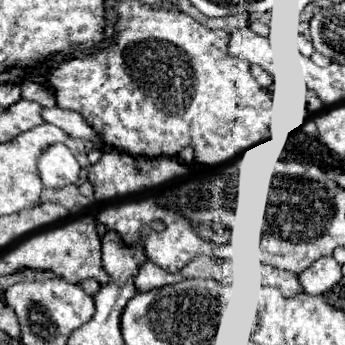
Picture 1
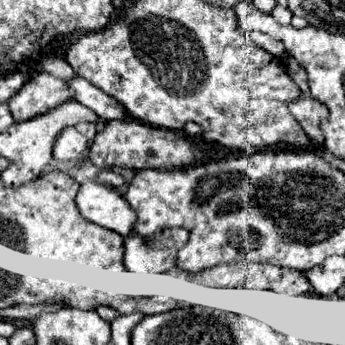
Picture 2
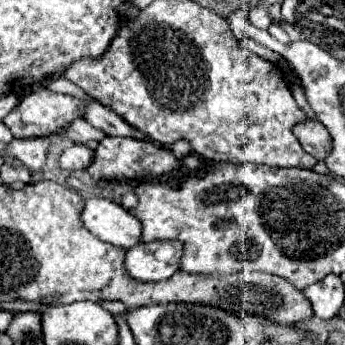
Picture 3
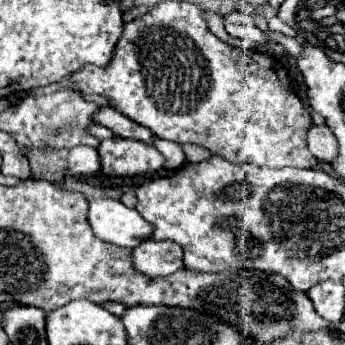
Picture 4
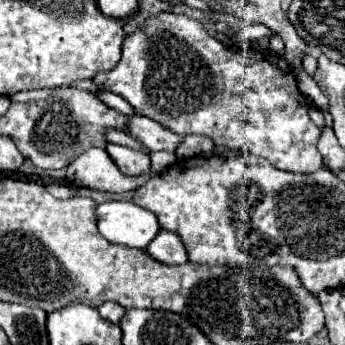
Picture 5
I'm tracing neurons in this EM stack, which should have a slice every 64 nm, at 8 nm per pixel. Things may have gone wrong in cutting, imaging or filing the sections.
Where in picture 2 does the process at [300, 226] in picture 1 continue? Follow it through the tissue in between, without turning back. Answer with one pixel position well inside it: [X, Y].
[294, 212]

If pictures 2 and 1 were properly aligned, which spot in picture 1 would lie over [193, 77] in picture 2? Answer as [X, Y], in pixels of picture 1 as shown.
[185, 99]

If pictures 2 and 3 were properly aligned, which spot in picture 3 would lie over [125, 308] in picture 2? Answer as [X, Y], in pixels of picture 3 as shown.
[127, 298]

